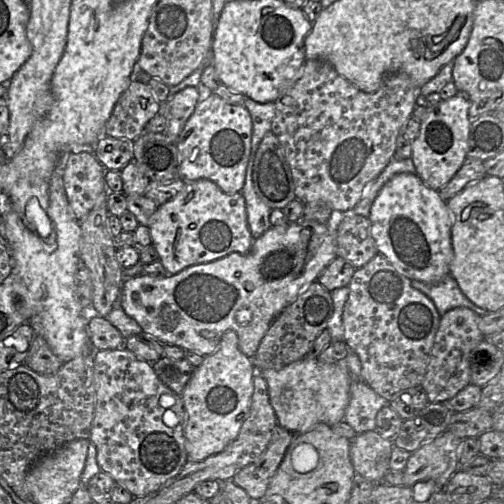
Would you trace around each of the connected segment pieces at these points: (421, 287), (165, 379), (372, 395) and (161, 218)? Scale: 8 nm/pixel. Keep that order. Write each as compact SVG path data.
M448 274L436 284L427 284L419 280L411 280L411 286L433 301L440 316L457 307L469 308L481 317L489 313L476 306L463 294L457 281L451 274Z
M161 357L152 366L161 382L178 395L182 394L194 371L194 367L185 358Z
M352 378L349 403L343 421L348 423L357 434L375 430L376 415L382 407L390 405L389 402L362 379Z
M208 179L186 181L175 197L158 205L147 226L152 245L168 274L177 274L189 266L211 262L232 252L246 254L254 241L241 192L226 194Z

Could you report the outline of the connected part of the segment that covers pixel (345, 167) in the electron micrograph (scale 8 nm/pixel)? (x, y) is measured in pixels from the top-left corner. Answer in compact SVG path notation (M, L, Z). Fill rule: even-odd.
M307 60L299 78L274 102L271 131L283 147L295 185L296 199L303 204L323 201L332 210L353 213L364 186L375 179L394 158L401 128L412 116L421 88L403 72L386 76L380 88L366 93L339 75L325 60Z

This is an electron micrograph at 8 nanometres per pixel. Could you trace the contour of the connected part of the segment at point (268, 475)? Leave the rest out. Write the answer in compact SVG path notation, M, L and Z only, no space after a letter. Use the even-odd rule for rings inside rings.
M277 423L264 453L255 462L239 470L231 479L232 482L244 489L252 500L259 500L262 498L294 437L295 434Z

